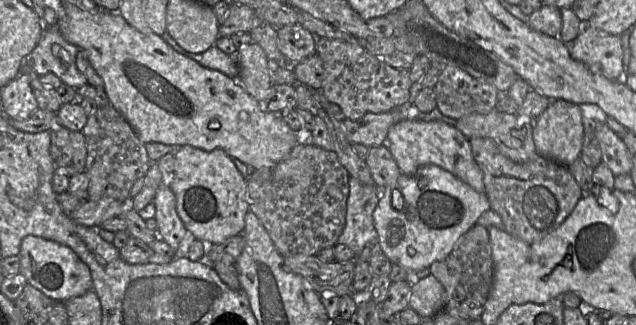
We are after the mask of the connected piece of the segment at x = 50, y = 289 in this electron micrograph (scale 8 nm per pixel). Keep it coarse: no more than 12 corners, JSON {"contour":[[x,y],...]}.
{"contour":[[28,235],[20,273],[66,302],[92,290],[88,266],[68,246]]}

